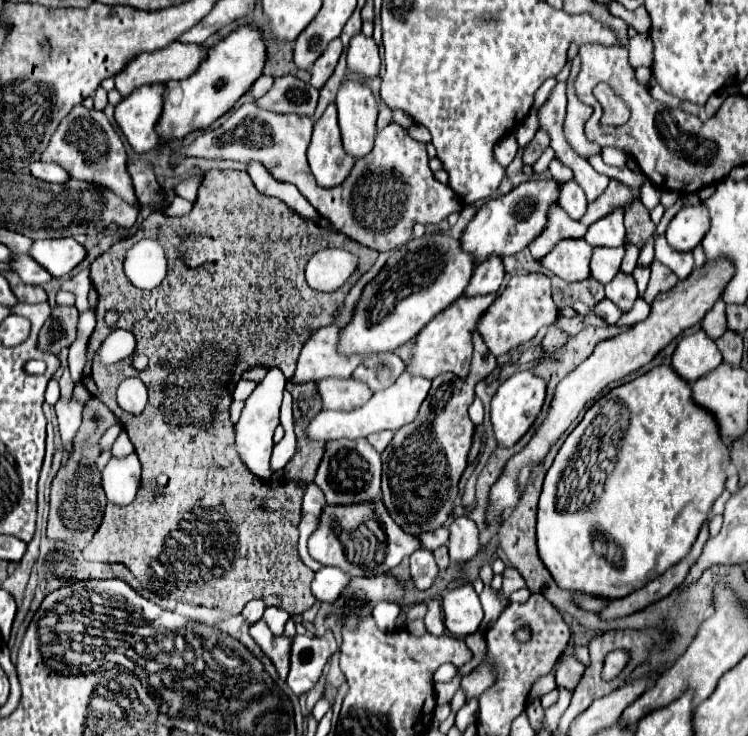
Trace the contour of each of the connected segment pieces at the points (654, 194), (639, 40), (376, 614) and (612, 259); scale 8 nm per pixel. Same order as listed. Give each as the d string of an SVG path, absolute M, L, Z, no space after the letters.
M645 182L645 184L641 186L639 194L641 194L641 202L645 204L645 208L647 208L647 210L653 210L653 208L659 204L661 190L659 190L659 188L655 188L651 182Z
M647 32L637 34L629 40L629 64L633 68L639 66L651 66L653 62L653 42Z
M381 602L373 610L373 618L383 632L391 632L391 630L395 630L395 620L397 620L399 612L401 612L401 608L397 604Z
M623 246L619 248L593 248L593 256L591 256L591 274L607 284L619 270L621 260L623 260Z

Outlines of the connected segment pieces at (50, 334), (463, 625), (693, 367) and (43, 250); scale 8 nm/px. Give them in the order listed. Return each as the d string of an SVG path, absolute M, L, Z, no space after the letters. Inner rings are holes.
M55 306L51 318L45 322L39 334L39 348L49 350L51 354L59 354L63 348L71 346L75 340L79 312L75 306Z
M463 584L449 590L443 596L443 612L447 630L457 638L475 632L483 620L483 608L471 584Z
M697 330L677 344L671 364L681 378L695 382L697 378L717 368L721 362L723 358L719 358L719 348L715 346L715 340L709 338L705 330Z
M55 238L55 240L35 240L29 254L47 268L55 278L69 274L85 256L87 250L75 238Z

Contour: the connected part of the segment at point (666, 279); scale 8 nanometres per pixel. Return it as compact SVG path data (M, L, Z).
M655 264L651 266L651 280L647 284L647 290L645 290L645 300L651 304L655 300L655 296L659 296L661 292L667 292L669 288L673 288L675 284L679 282L679 278L663 264Z

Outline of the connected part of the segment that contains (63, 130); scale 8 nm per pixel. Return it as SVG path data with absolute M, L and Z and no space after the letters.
M83 104L73 106L73 110L67 114L67 118L63 118L49 146L41 154L41 162L55 162L63 166L69 172L69 176L75 180L107 186L111 192L119 194L119 198L123 198L125 202L141 210L141 204L135 198L131 176L127 174L127 154L125 154L123 142L117 136L117 132L111 128L107 116L95 108L89 110Z

